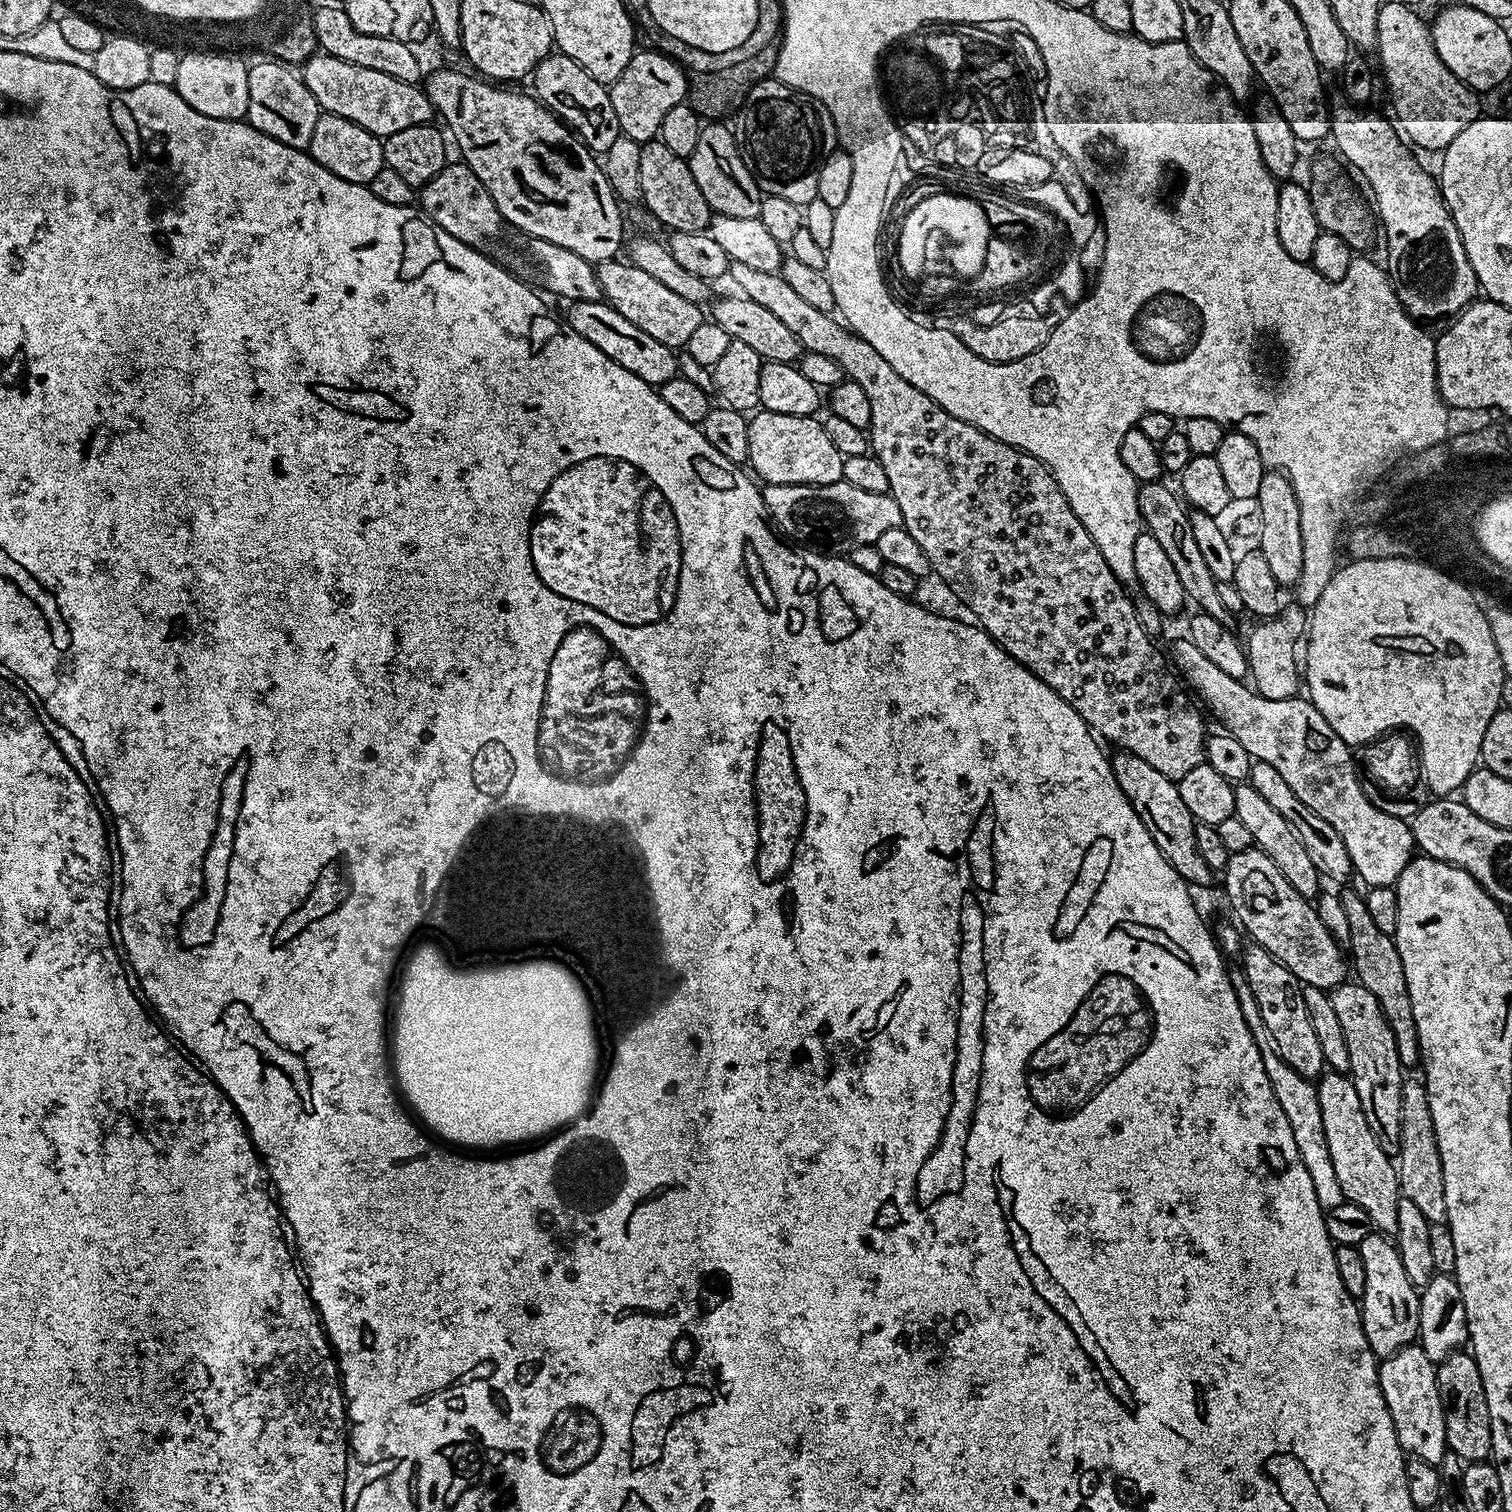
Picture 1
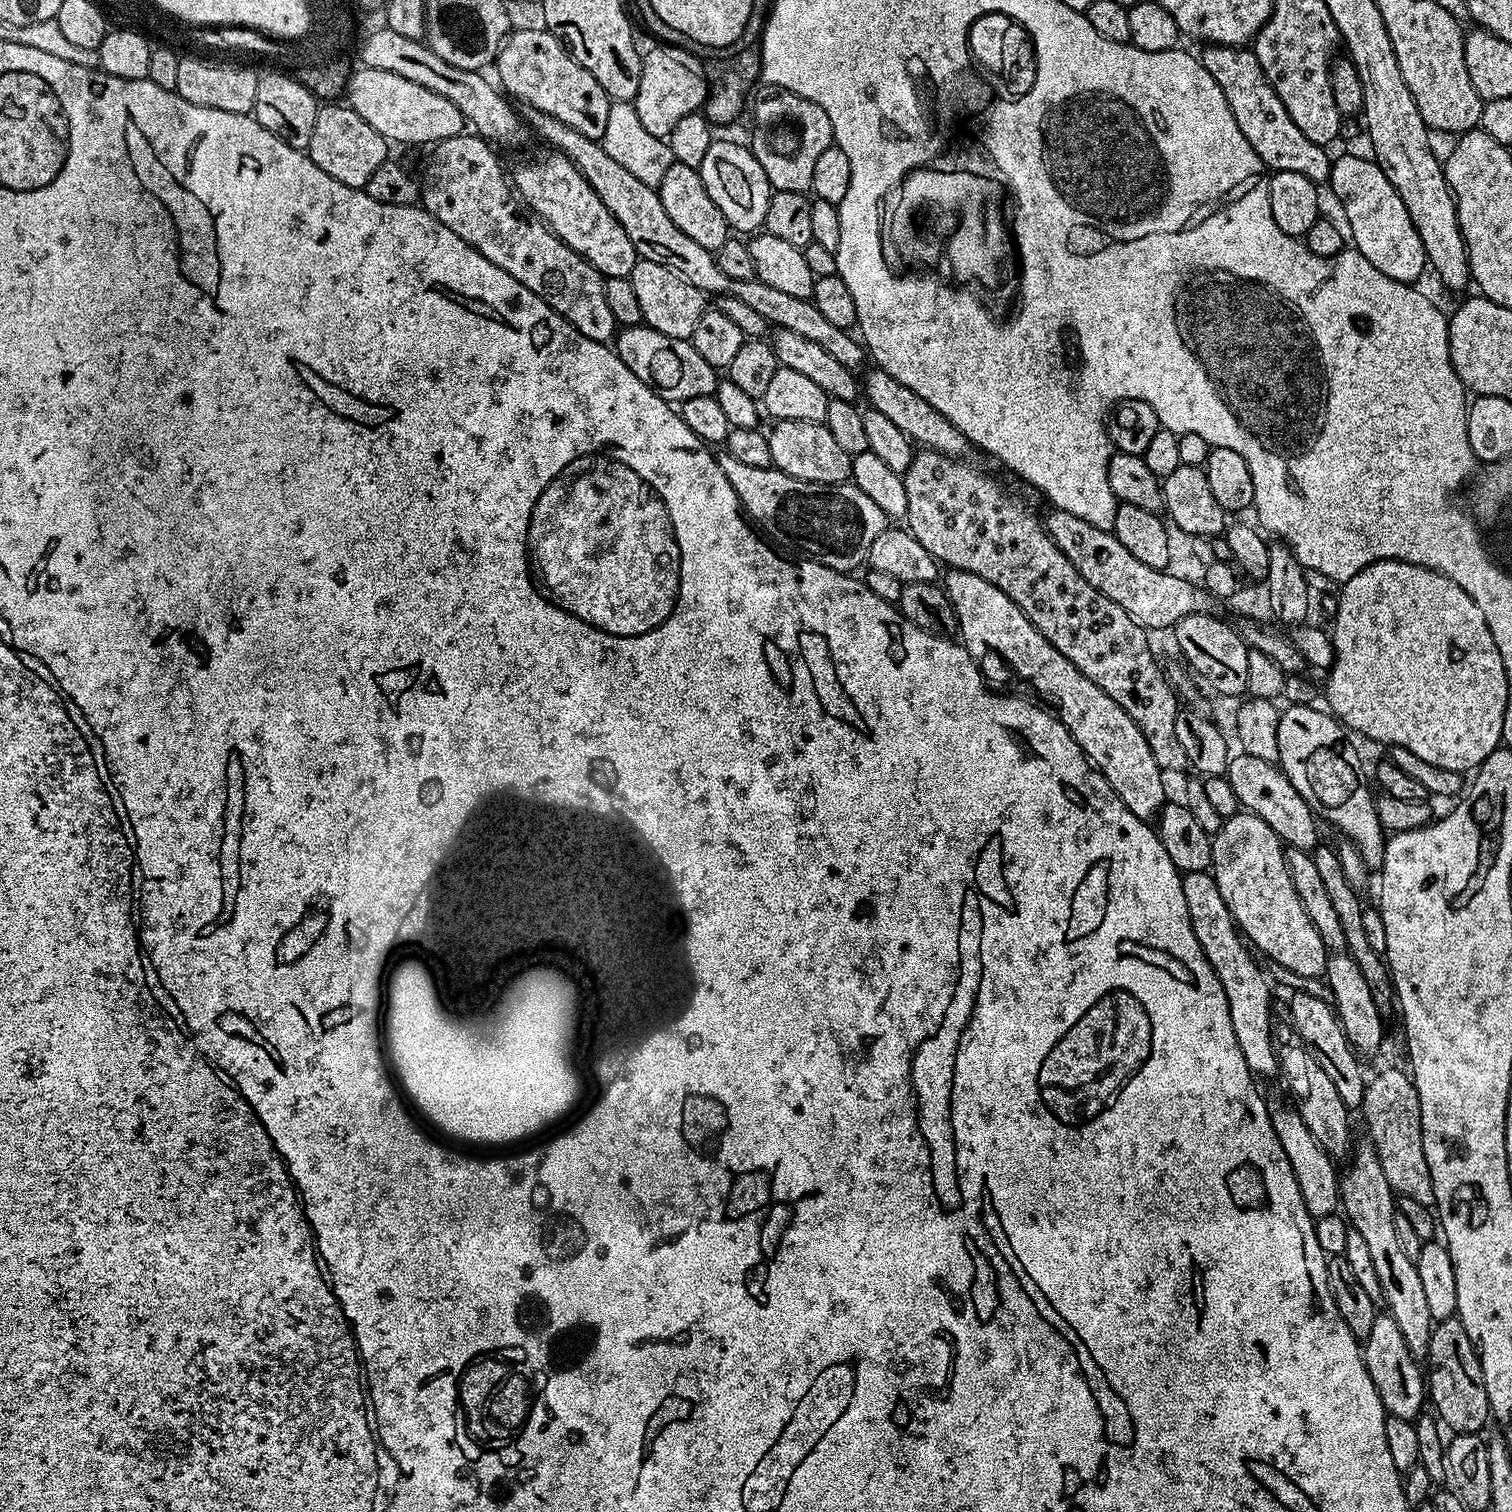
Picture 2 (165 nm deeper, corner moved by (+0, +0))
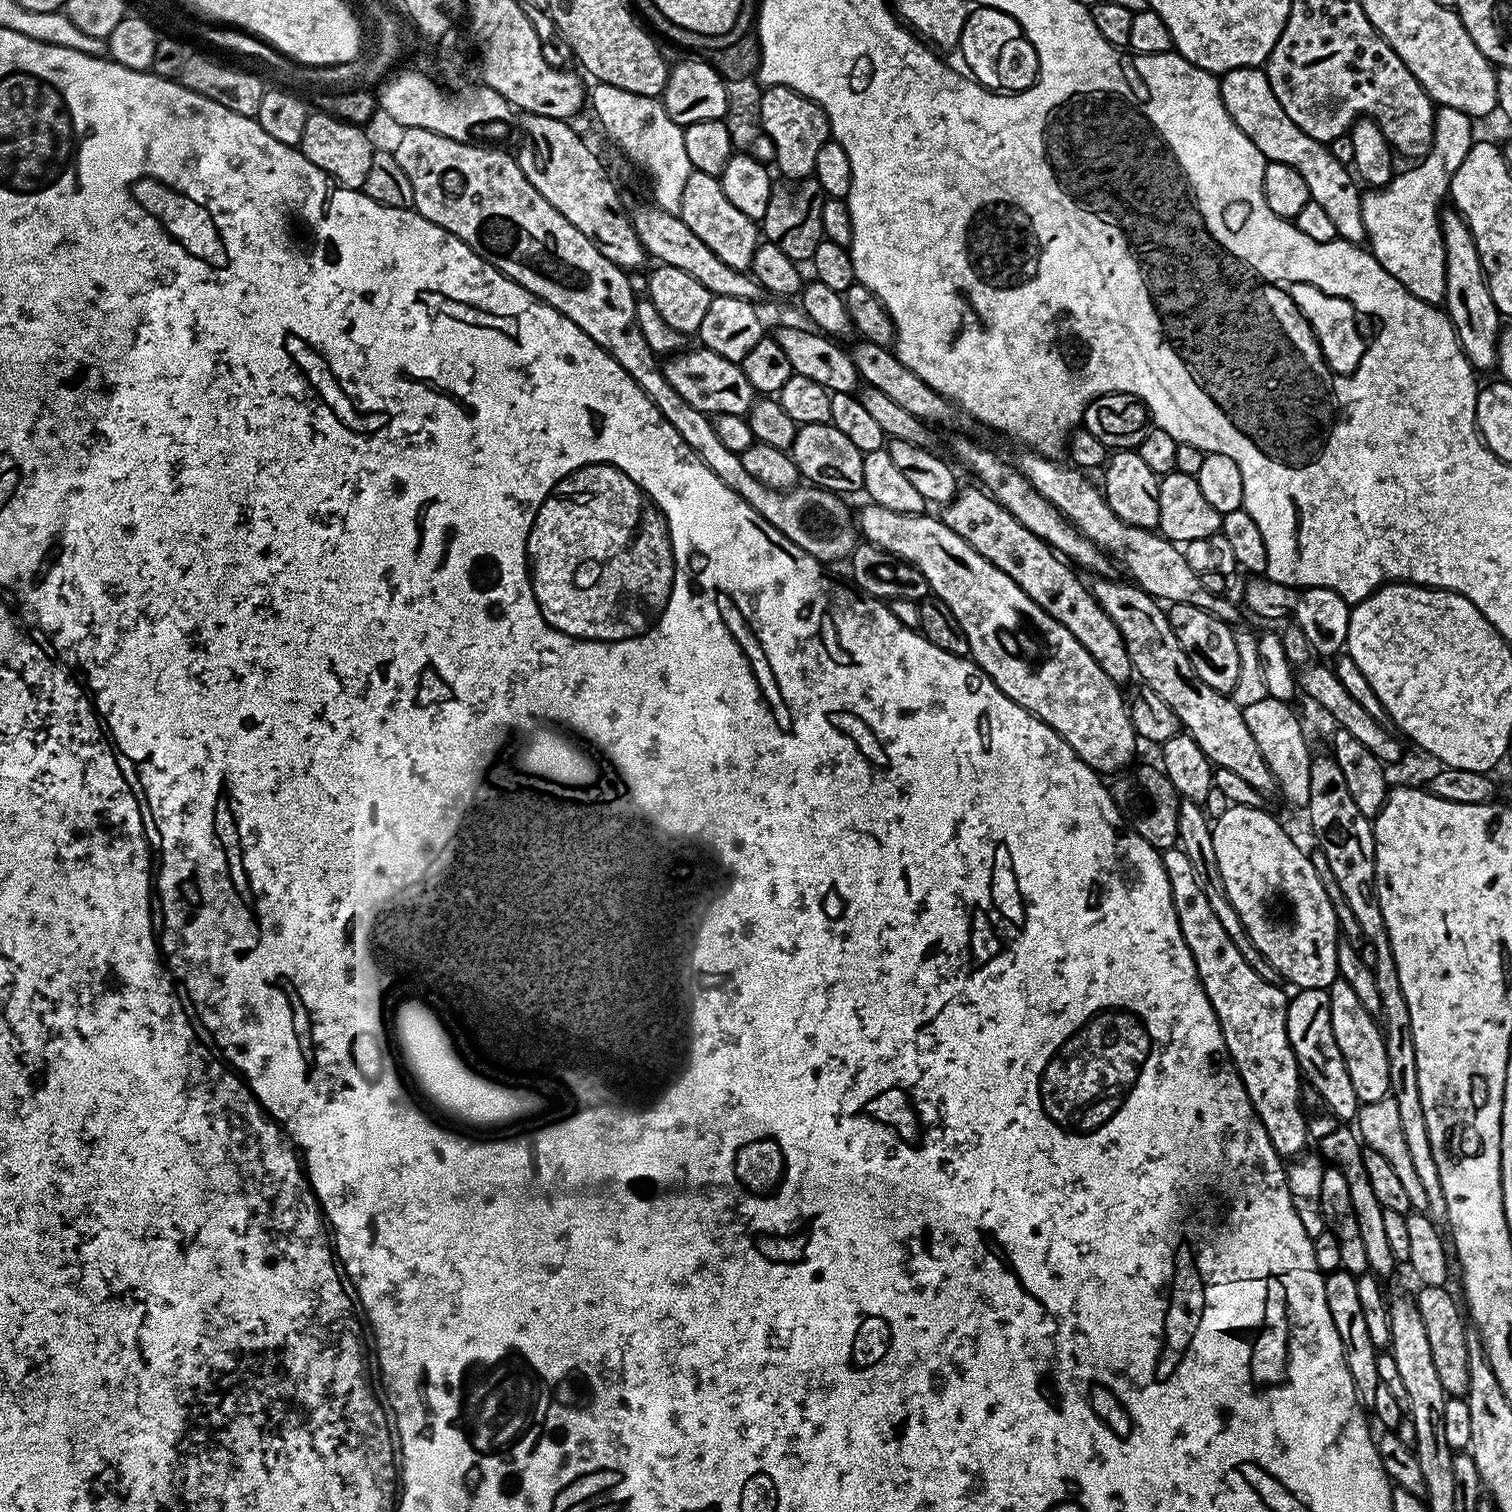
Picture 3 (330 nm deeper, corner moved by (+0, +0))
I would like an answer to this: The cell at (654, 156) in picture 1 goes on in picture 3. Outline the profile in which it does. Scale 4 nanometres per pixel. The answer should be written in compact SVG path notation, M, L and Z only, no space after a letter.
M693 170L682 189L678 215L694 234L698 234L698 238L702 238L702 242L706 242L706 246L710 246L710 250L714 250L714 254L718 254L718 258L722 258L722 262L726 262L726 266L734 266L739 272L749 271L757 245L762 240L757 221L742 214L742 210L726 198L717 177Z

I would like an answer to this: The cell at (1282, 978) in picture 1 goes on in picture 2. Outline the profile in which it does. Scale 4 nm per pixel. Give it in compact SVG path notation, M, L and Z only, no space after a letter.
M1277 1023L1273 1027L1272 1045L1276 1051L1279 1075L1288 1079L1288 1088L1293 1096L1291 1099L1302 1122L1306 1122L1306 1127L1310 1134L1314 1134L1318 1146L1322 1146L1322 1150L1326 1150L1333 1161L1343 1161L1353 1151L1354 1139L1352 1140L1352 1124L1348 1121L1350 1109L1342 1102L1334 1082L1330 1082L1330 1077L1322 1071L1322 1066L1318 1066L1318 1062L1312 1057L1312 1051L1306 1046L1306 1042L1302 1042L1291 1023Z

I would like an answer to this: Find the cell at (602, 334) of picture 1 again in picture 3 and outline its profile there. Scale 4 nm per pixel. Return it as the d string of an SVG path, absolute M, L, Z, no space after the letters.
M692 346L683 352L669 356L663 361L664 377L694 410L702 410L709 414L738 414L747 417L752 408L754 393L746 374L735 360L722 358L722 354L714 354L714 350L703 346Z

